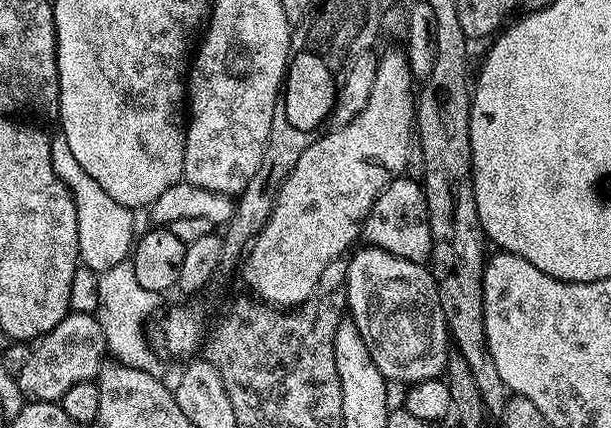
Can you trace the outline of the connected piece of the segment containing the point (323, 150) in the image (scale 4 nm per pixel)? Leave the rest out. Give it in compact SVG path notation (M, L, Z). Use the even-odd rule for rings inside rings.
M397 50L378 59L375 86L363 114L347 126L329 130L326 136L318 135L277 191L271 218L249 245L239 268L239 276L254 292L250 293L271 308L292 310L318 291L323 270L358 243L361 225L379 194L392 180L406 175L412 148L414 151L415 81L404 51Z

